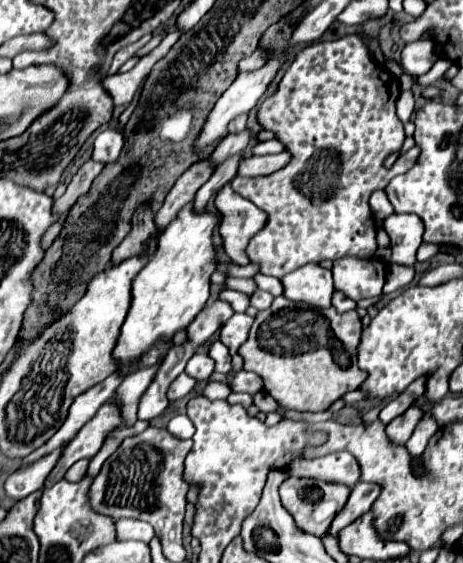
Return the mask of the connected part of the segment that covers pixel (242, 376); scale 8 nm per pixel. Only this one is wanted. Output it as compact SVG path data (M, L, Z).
M240 371L236 375L237 383L231 383L230 388L234 392L248 392L256 394L262 390L262 380L253 372Z

